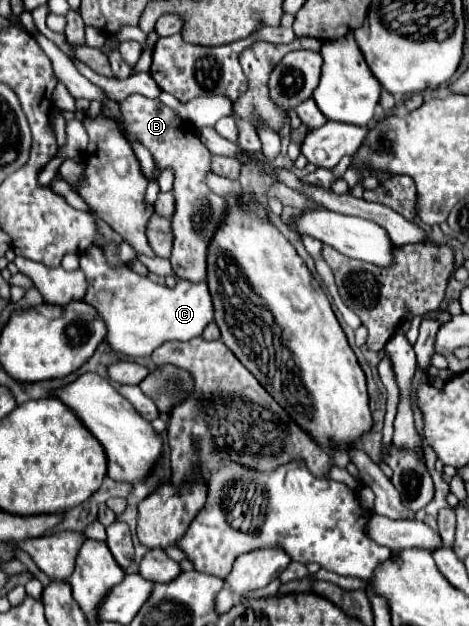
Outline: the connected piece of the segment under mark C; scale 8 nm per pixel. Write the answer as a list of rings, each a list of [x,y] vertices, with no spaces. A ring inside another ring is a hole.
[[[91,247],[89,251],[85,251],[81,255],[81,269],[87,277],[87,293],[85,293],[85,303],[95,307],[95,311],[99,313],[99,317],[103,317],[105,325],[107,325],[107,343],[115,353],[123,353],[127,357],[151,357],[151,353],[163,343],[163,341],[189,341],[193,337],[199,337],[205,329],[207,323],[213,321],[213,303],[211,303],[211,295],[207,289],[207,283],[189,283],[189,281],[179,281],[175,285],[175,289],[169,289],[165,285],[157,285],[153,281],[149,281],[147,277],[139,277],[137,273],[133,273],[129,267],[117,267],[111,269],[107,267],[103,253],[95,247]]]

